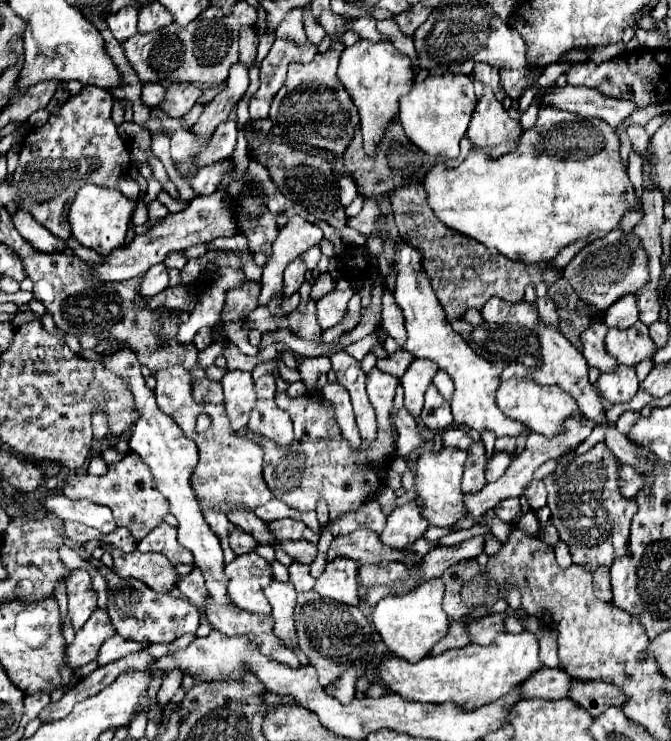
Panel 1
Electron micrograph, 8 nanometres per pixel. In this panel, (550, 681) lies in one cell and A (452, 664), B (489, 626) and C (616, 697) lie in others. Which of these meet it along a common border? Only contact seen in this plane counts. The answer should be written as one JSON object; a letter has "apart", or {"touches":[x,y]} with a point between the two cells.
{"A":{"touches":[529,677]},"B":"apart","C":{"touches":[568,687]}}

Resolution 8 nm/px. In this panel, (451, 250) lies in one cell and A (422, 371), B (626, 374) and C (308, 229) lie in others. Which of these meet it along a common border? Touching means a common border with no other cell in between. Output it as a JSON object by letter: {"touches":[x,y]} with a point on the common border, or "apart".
{"A":"apart","B":"apart","C":"apart"}

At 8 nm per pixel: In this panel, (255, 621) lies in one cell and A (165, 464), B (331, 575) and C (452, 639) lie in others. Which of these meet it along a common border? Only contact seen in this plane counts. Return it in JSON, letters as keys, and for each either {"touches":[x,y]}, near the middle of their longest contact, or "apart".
{"A":{"touches":[216,602]},"B":"apart","C":"apart"}

